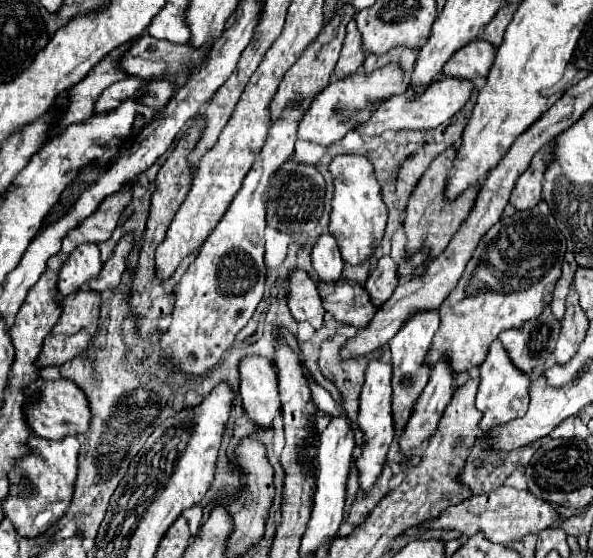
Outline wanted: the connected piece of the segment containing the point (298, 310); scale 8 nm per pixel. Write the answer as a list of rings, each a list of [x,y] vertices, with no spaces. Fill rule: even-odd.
[[[301,268],[289,270],[287,306],[297,322],[309,322],[313,328],[321,328],[325,310],[321,306],[321,298],[315,282]]]

